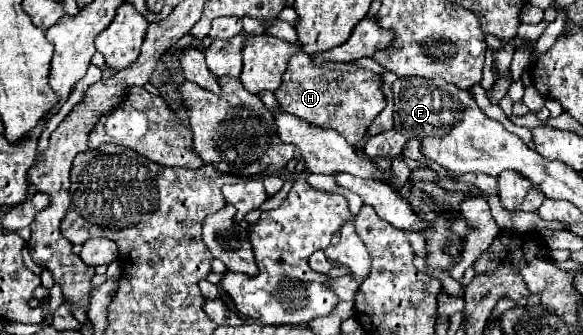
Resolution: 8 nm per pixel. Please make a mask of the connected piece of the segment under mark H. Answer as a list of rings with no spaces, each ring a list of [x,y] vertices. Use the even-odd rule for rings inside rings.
[[[298,52],[290,58],[282,86],[276,90],[276,98],[288,114],[294,114],[300,120],[314,124],[318,128],[332,128],[332,130],[340,132],[348,144],[356,146],[362,140],[368,126],[372,124],[372,120],[386,108],[386,98],[384,98],[380,86],[382,86],[382,78],[378,74],[358,68],[352,62],[324,62],[322,66],[314,66],[312,56]]]

